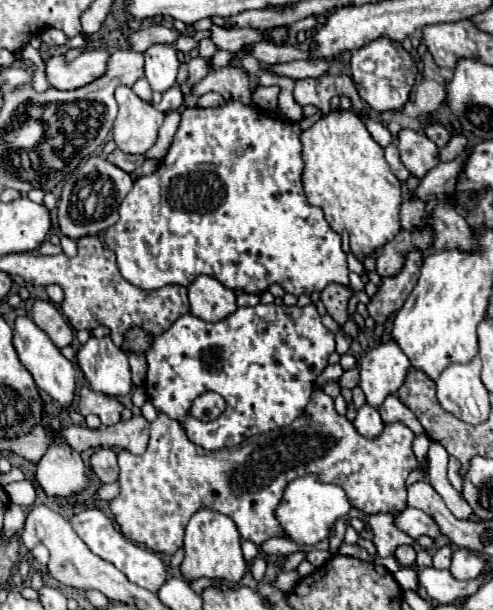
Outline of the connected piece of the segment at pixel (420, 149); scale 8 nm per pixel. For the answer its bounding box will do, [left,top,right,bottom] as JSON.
[396,128,438,176]

